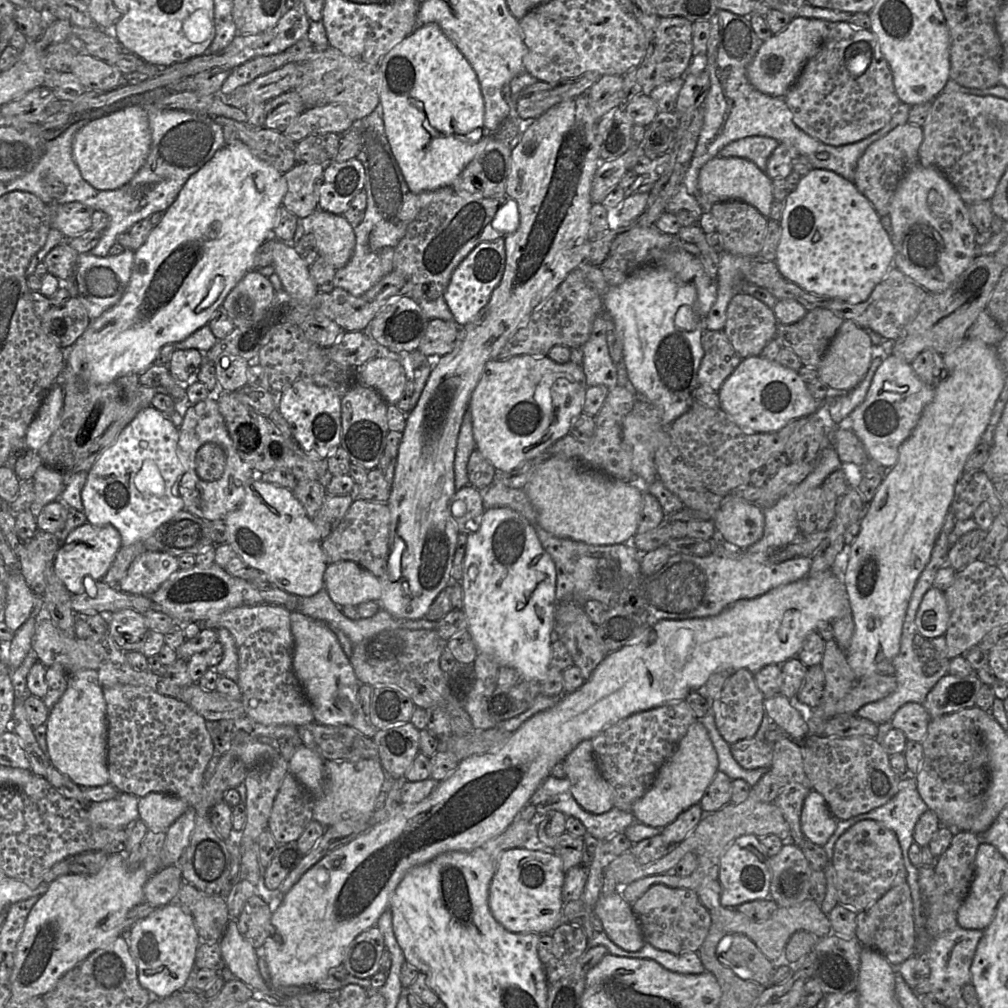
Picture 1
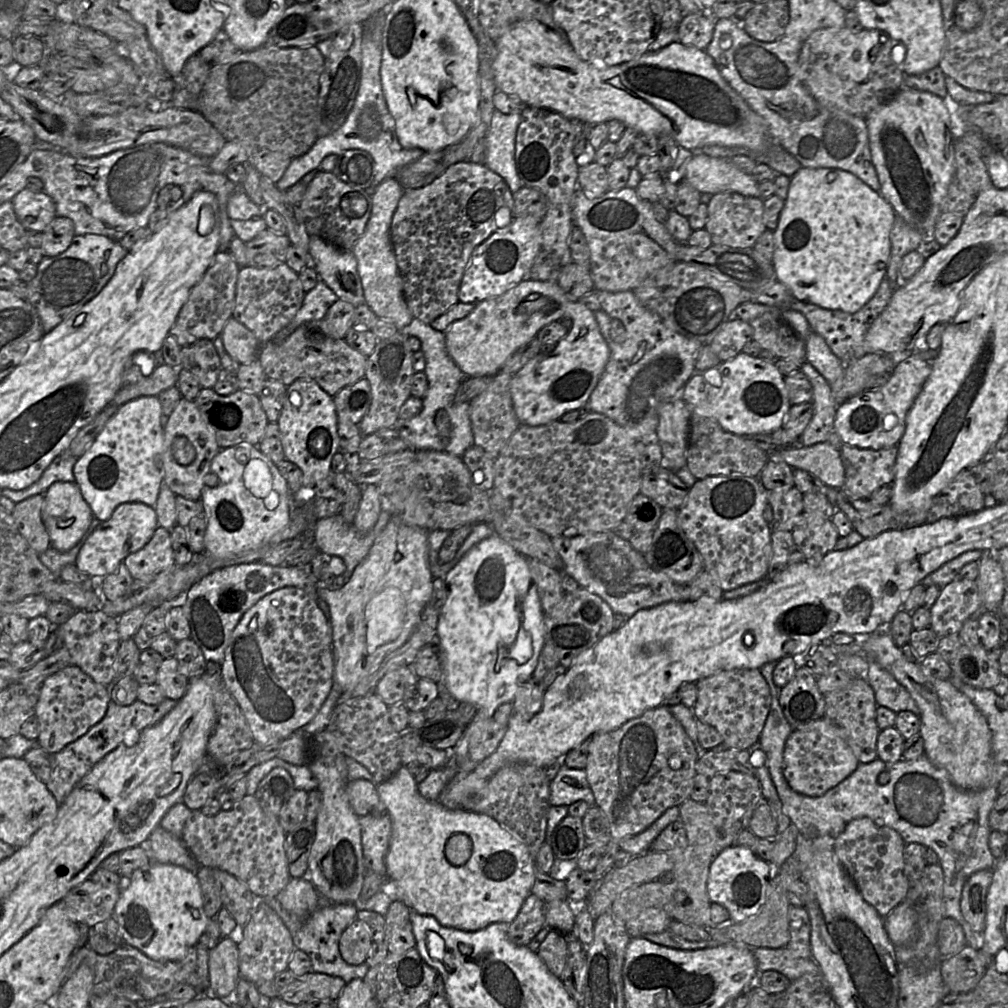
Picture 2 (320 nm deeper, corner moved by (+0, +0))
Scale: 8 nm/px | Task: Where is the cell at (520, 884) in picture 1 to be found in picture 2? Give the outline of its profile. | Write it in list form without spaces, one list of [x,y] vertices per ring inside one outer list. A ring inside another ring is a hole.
[[[402,765],[390,778],[377,785],[381,807],[390,817],[392,824],[389,847],[385,856],[386,879],[392,880],[396,884],[398,900],[404,902],[410,910],[415,910],[423,915],[433,916],[443,926],[463,931],[479,930],[494,923],[510,924],[518,915],[525,899],[531,894],[534,883],[535,864],[527,847],[492,817],[482,813],[466,811],[464,809],[448,809],[438,801],[430,801],[421,796],[417,785],[414,776],[410,774],[407,767],[404,765]],[[454,834],[466,834],[472,842],[471,856],[468,861],[461,866],[452,865],[445,855],[446,842]]]

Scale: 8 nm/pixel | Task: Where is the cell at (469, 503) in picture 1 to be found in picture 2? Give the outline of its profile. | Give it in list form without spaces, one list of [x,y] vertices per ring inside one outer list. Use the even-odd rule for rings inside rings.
[[[472,445],[461,457],[480,489],[490,492],[494,487],[494,460],[479,446]]]

